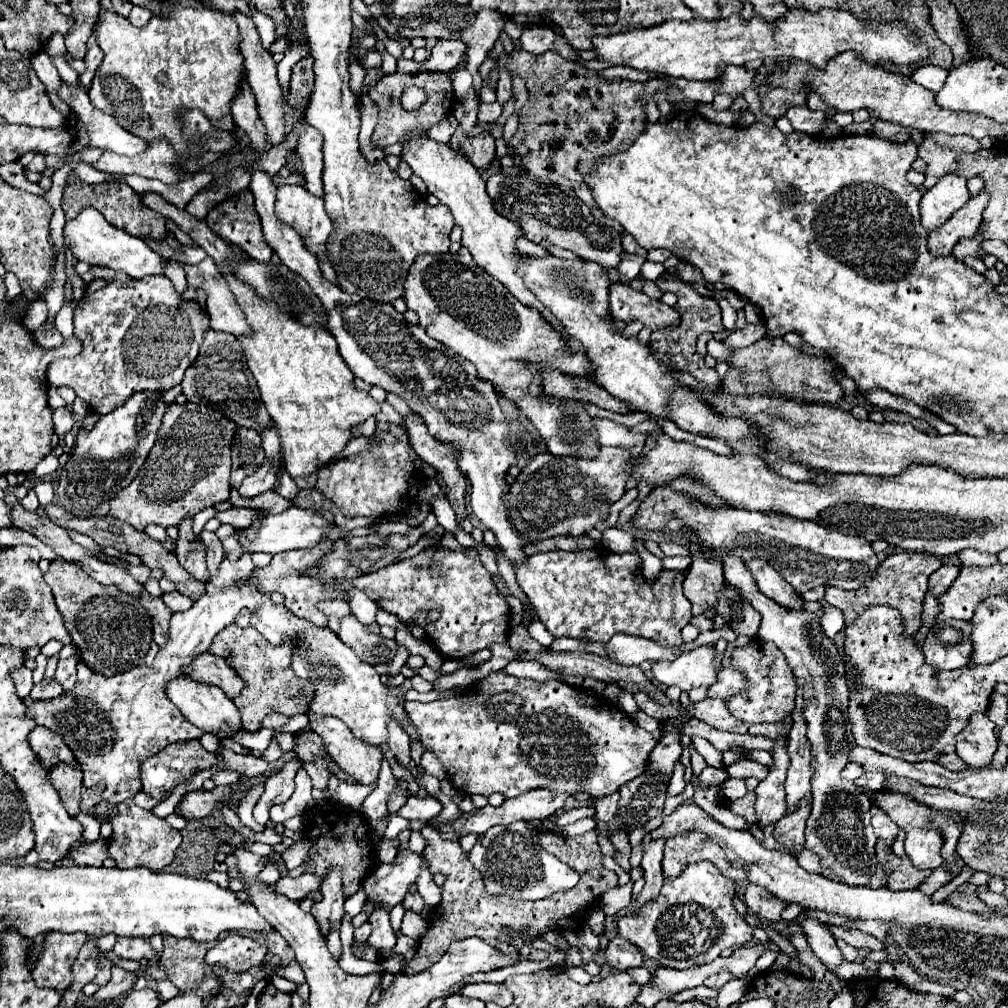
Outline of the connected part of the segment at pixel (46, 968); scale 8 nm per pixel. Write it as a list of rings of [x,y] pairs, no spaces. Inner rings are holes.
[[[50,932],[44,942],[44,952],[32,970],[34,982],[64,992],[72,984],[72,963],[86,940],[87,935],[82,932]]]

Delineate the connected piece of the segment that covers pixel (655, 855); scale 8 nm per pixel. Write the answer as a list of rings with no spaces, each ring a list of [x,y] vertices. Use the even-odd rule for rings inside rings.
[[[652,840],[644,846],[644,858],[642,858],[642,868],[644,868],[644,888],[638,896],[634,896],[632,900],[632,908],[626,912],[628,914],[636,914],[636,910],[640,910],[640,906],[652,902],[652,898],[656,898],[656,894],[660,894],[660,886],[664,884],[664,874],[662,874],[662,850],[664,850],[664,840]]]

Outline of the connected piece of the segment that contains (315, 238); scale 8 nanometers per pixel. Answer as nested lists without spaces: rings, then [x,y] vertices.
[[[280,186],[276,198],[276,216],[286,226],[298,230],[304,248],[326,258],[326,238],[332,232],[332,222],[324,210],[324,200],[308,194],[304,186]]]

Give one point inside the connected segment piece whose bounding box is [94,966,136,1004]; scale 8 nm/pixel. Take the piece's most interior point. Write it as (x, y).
(121, 981)

